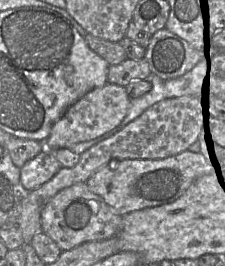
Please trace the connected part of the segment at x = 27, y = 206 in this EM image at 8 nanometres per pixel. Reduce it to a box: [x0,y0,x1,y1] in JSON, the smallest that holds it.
[17,96,206,244]

